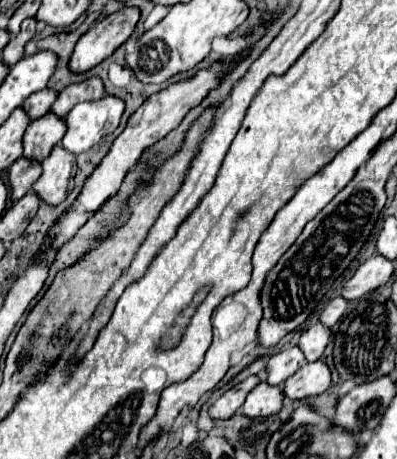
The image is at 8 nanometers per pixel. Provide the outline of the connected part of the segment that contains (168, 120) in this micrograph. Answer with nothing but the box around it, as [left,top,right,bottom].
[57,66,223,246]

